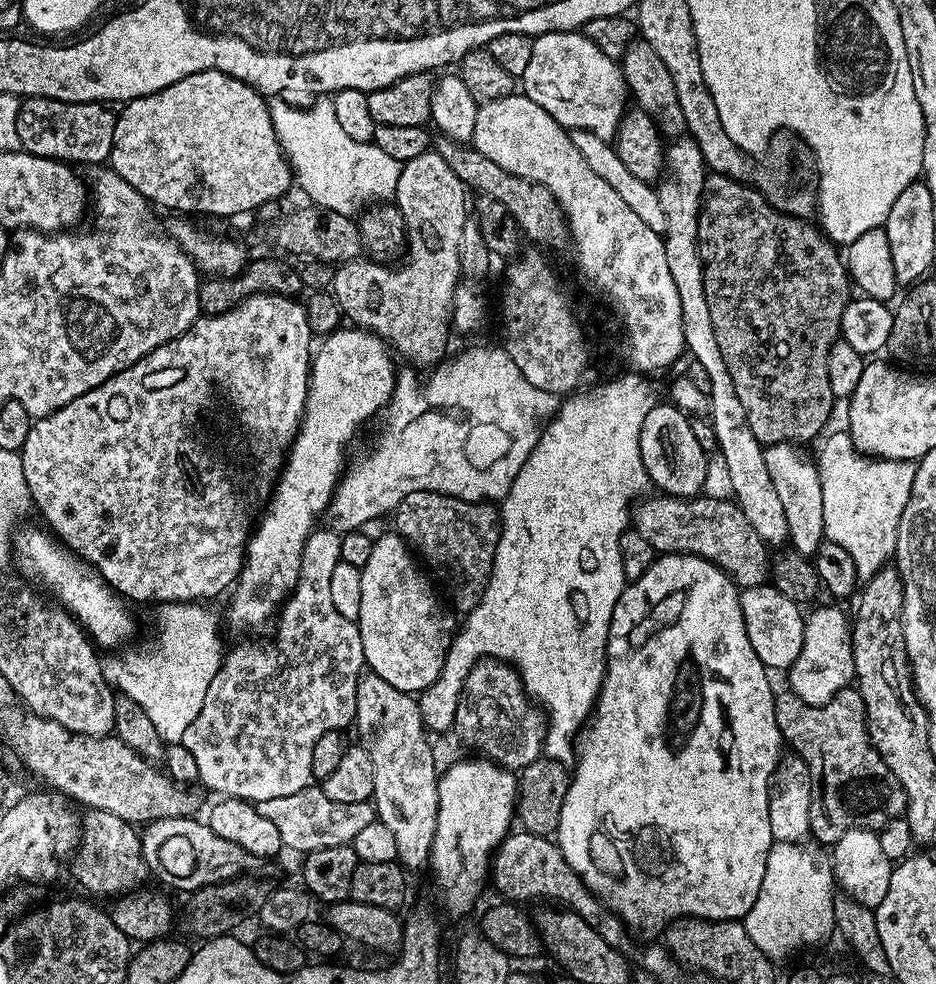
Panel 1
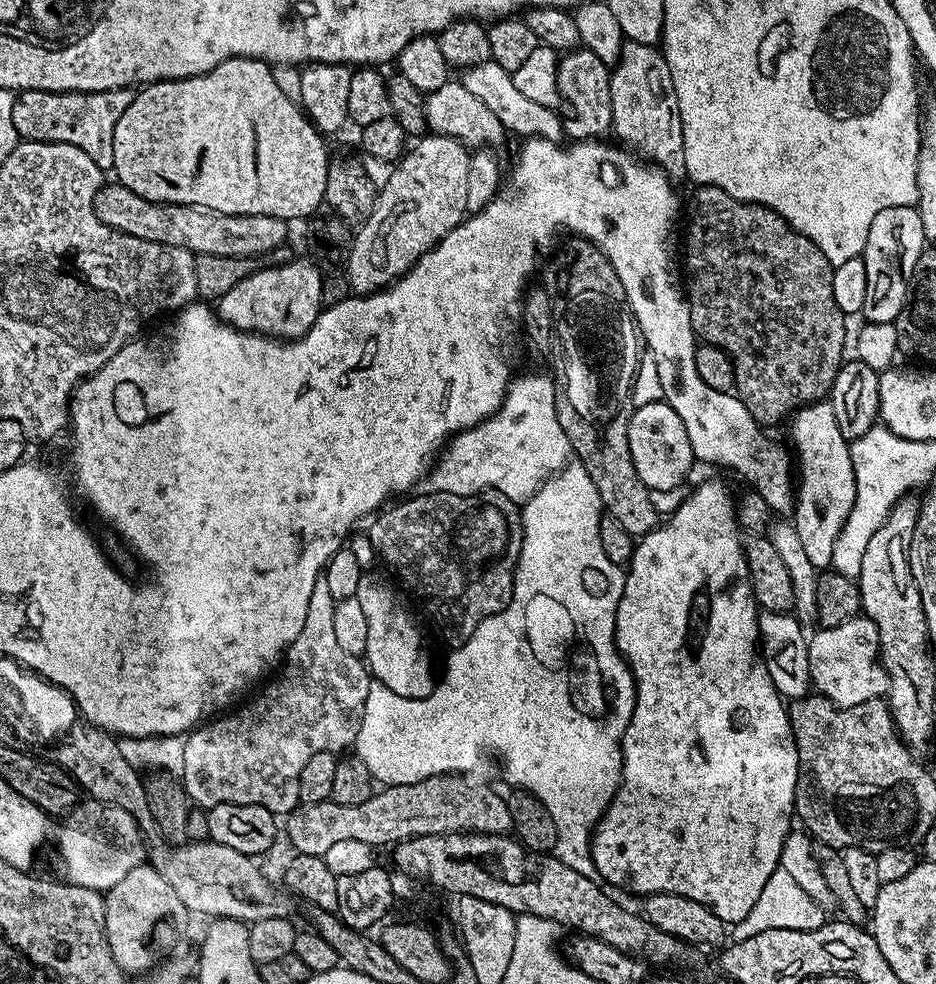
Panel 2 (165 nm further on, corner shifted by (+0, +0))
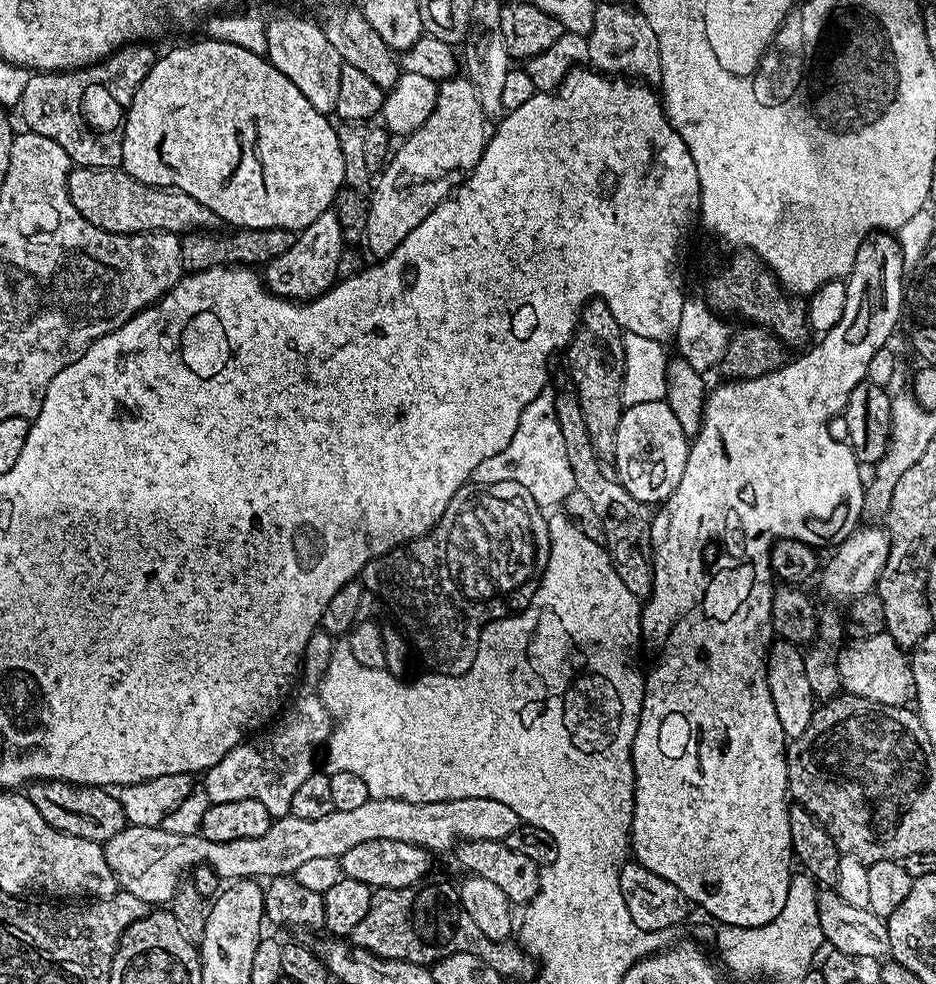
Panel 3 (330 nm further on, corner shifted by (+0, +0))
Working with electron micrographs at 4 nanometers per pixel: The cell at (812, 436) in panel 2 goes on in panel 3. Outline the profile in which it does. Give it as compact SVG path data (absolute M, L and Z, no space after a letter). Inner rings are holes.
M880 230L868 237L858 250L856 261L852 267L851 276L847 277L845 312L833 329L823 333L817 344L813 343L805 356L797 360L789 359L783 368L774 370L762 378L749 380L733 380L720 382L716 389L707 393L704 402L704 417L700 419L700 429L691 441L686 470L682 470L682 482L664 501L658 512L658 535L654 540L652 553L652 569L654 582L652 594L643 601L640 614L640 631L642 644L652 655L656 665L646 672L644 682L644 701L640 711L638 730L632 743L632 765L636 789L632 803L632 831L630 833L630 852L635 863L646 866L658 878L666 878L693 905L701 904L721 925L729 924L739 928L757 928L766 926L782 914L782 906L786 906L786 894L794 887L792 868L792 839L790 838L790 818L788 817L788 758L786 755L786 737L782 724L778 722L778 710L774 710L774 698L768 685L768 650L773 643L772 631L772 590L774 577L772 575L772 546L775 541L794 538L798 542L806 542L817 550L823 550L827 544L839 546L857 531L864 511L865 481L860 481L862 465L852 453L847 443L832 437L828 423L839 417L848 404L850 394L854 394L854 386L865 383L870 370L870 358L878 354L889 343L896 323L901 323L902 309L906 304L906 280L904 284L906 265L904 255L900 253L900 241L895 235Z

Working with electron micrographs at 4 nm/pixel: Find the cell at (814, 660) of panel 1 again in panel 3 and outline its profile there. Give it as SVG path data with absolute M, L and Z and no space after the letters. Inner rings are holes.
M885 630L874 638L862 638L845 643L836 659L840 674L840 687L847 695L866 698L870 702L882 702L886 706L904 706L916 695L914 674L905 649L890 638Z

